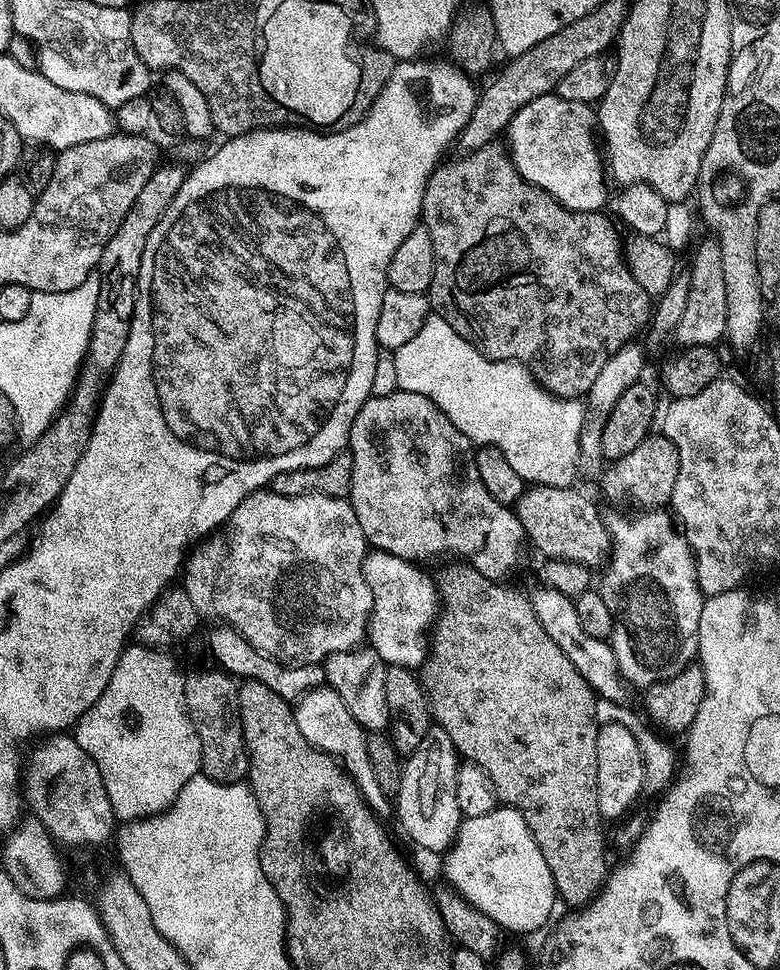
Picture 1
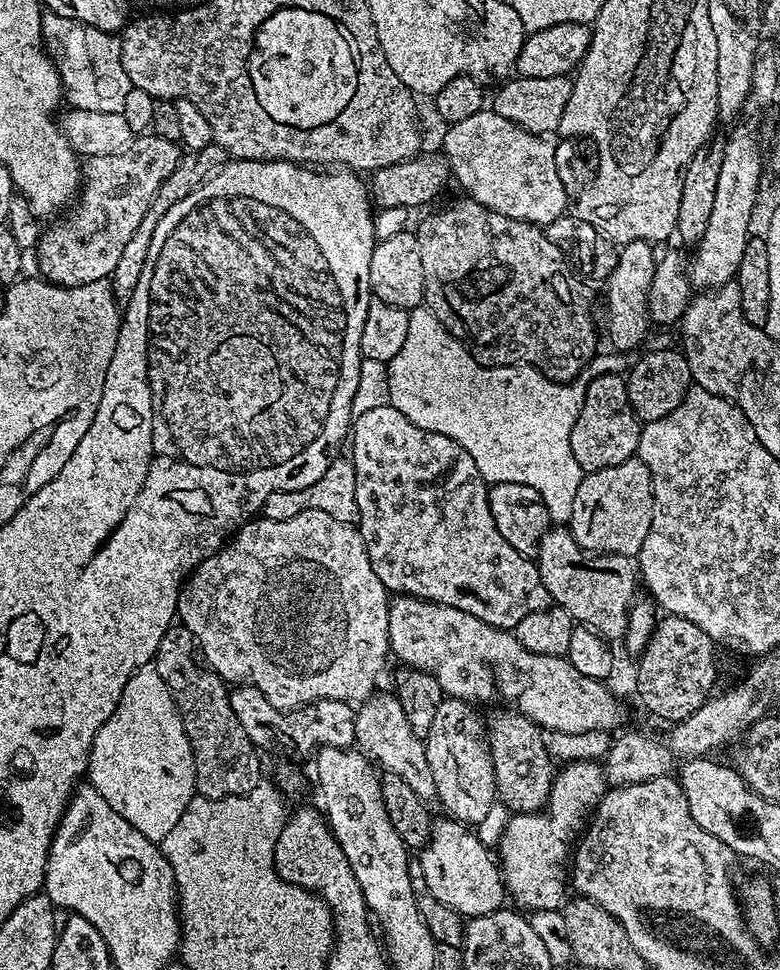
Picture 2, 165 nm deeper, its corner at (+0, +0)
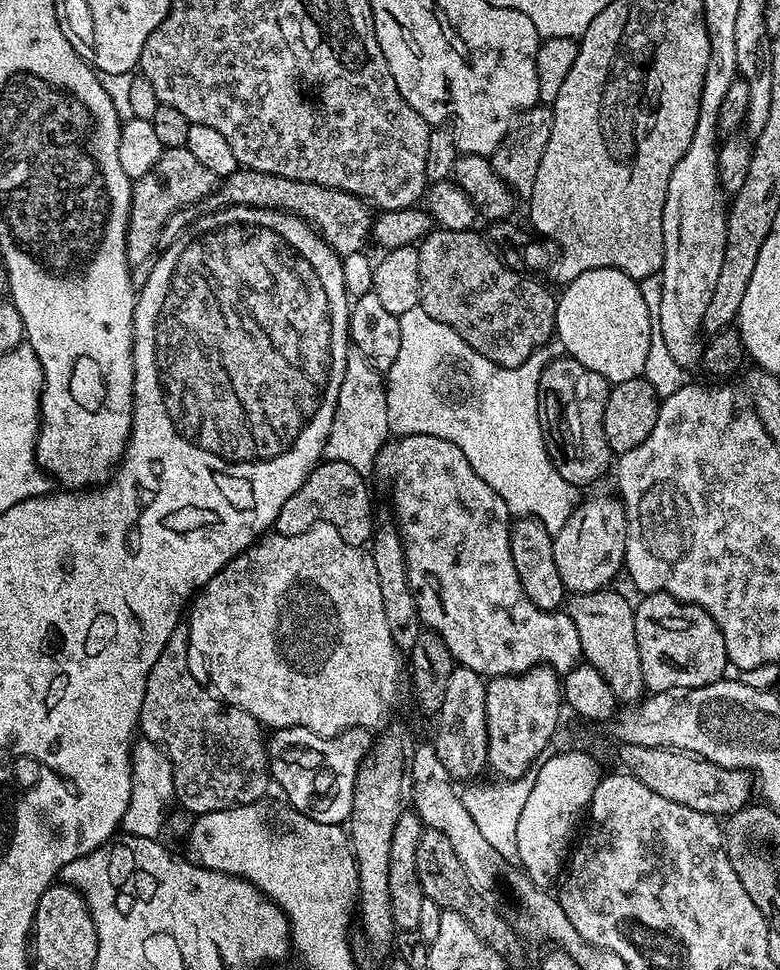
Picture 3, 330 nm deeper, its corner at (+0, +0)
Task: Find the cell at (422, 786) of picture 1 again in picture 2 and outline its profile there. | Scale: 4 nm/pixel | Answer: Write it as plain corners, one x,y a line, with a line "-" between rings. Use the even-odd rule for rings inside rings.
451,818
437,819
429,834
428,844
419,849
420,872
424,875
423,887
436,899
442,902
450,910
459,912
461,917
471,918
474,916
485,916
491,912
501,911
506,904
506,889
504,877
501,873
499,863
490,853
489,845
483,844
479,835
469,825
462,824

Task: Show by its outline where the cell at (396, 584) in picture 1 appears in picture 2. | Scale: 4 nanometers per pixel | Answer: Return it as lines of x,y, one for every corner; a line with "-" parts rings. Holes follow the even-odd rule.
397,595
388,606
388,647
393,657
400,659
401,665
409,668
417,668
426,674
430,674
438,682
438,686
444,691
445,697
453,700
466,700
469,702
477,702
476,700
501,700
501,705
514,706
515,711
521,716
534,724
539,724
541,729
552,732
565,732
568,736
580,736
583,732
608,732
611,728
616,728
624,720
624,708
604,689
605,685
601,681
594,678
586,678
586,674
581,674
579,670
574,670
574,666
563,656
543,656
542,654
534,654
530,650
526,650
526,646
522,646
522,642
518,642
515,631
506,628
495,628
486,622
482,622
478,618
474,618
472,614
466,614
457,608
451,608
445,604
435,604
429,600
420,600
417,596

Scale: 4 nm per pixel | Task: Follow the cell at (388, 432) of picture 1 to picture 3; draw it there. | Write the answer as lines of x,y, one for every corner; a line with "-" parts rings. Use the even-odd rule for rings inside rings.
428,434
389,439
376,455
374,472
392,487
394,523
404,543
406,574
418,606
420,623
425,629
437,632
442,642
450,646
450,654
457,665
491,678
516,676
540,665
563,674
581,663
578,626
574,626
567,611
547,612
526,598
510,554
510,513
506,502
474,474
474,466
466,462
466,454
462,454
454,442

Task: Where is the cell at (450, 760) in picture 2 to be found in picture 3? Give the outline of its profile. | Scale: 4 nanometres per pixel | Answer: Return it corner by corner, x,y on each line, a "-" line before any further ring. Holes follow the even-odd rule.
457,666
450,674
450,682
446,685
446,698
442,701
438,713
440,725
436,728
436,756
440,764
449,772
453,781
468,780
480,771
485,771
488,762
488,735
486,734
486,680
474,670

